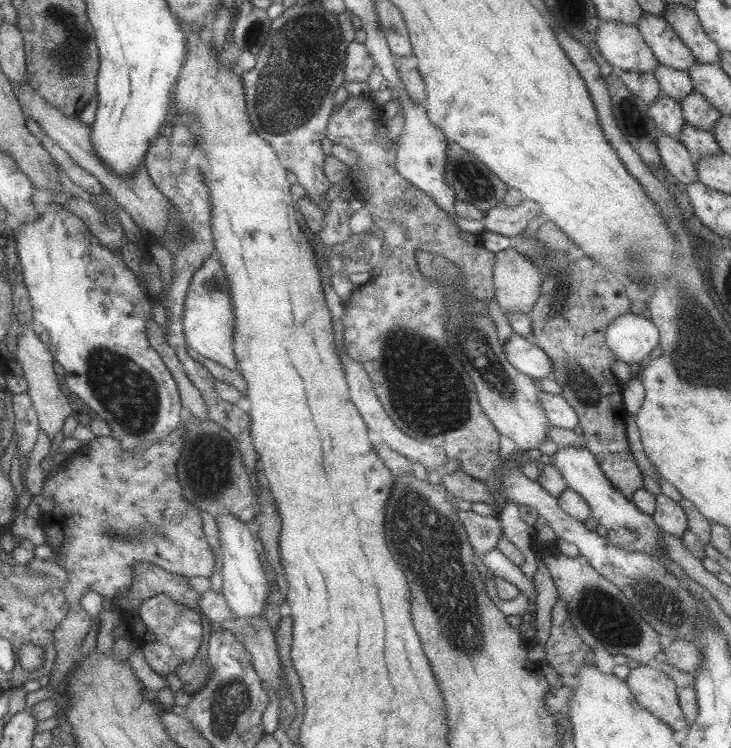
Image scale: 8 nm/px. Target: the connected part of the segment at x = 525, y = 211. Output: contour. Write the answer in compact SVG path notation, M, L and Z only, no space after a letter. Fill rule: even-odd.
M523 198L515 207L506 208L502 202L490 208L482 217L484 230L499 236L515 237L525 232L525 226L535 218L543 216L537 203Z

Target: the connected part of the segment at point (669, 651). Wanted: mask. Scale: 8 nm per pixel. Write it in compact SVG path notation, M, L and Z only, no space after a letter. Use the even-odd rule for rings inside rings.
M673 639L671 645L662 652L661 657L669 666L693 675L698 672L702 663L702 650L693 641Z

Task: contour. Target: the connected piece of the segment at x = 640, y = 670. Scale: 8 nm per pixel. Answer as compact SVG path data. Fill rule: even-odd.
M638 665L624 678L636 703L666 723L671 730L681 730L686 720L678 705L677 687L671 678L654 666Z

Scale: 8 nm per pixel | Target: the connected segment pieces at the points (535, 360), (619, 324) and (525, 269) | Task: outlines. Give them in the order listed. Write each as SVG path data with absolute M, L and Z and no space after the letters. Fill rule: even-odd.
M512 332L502 345L507 363L532 379L550 376L551 360L536 345Z
M627 313L611 321L605 342L616 360L636 365L659 345L659 333L644 314Z
M508 247L494 254L493 300L504 315L521 312L529 316L542 284L541 271L523 253Z

